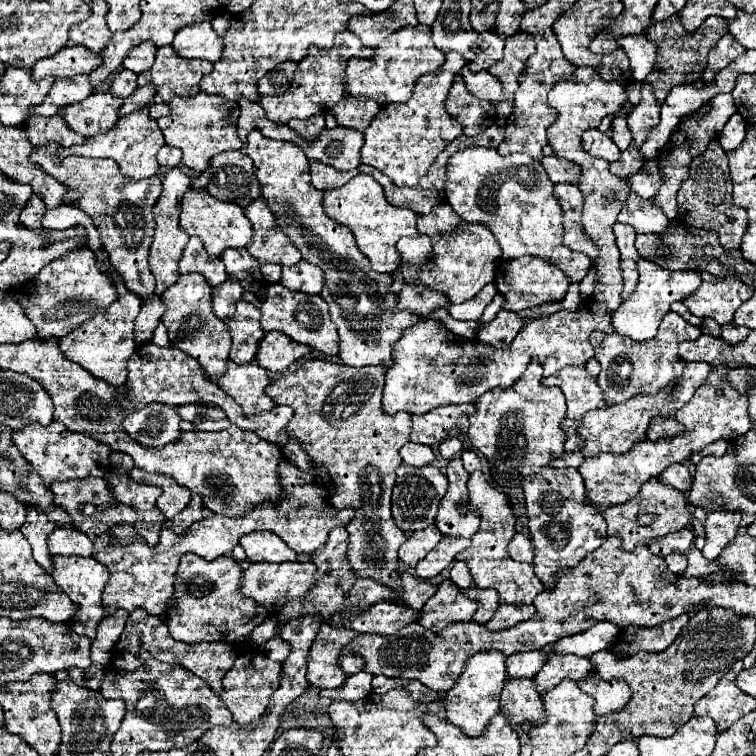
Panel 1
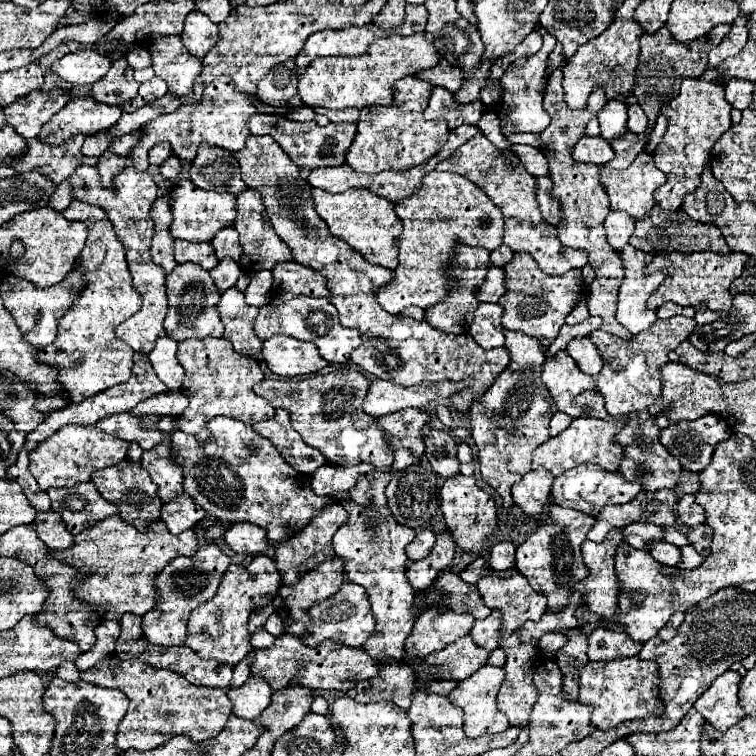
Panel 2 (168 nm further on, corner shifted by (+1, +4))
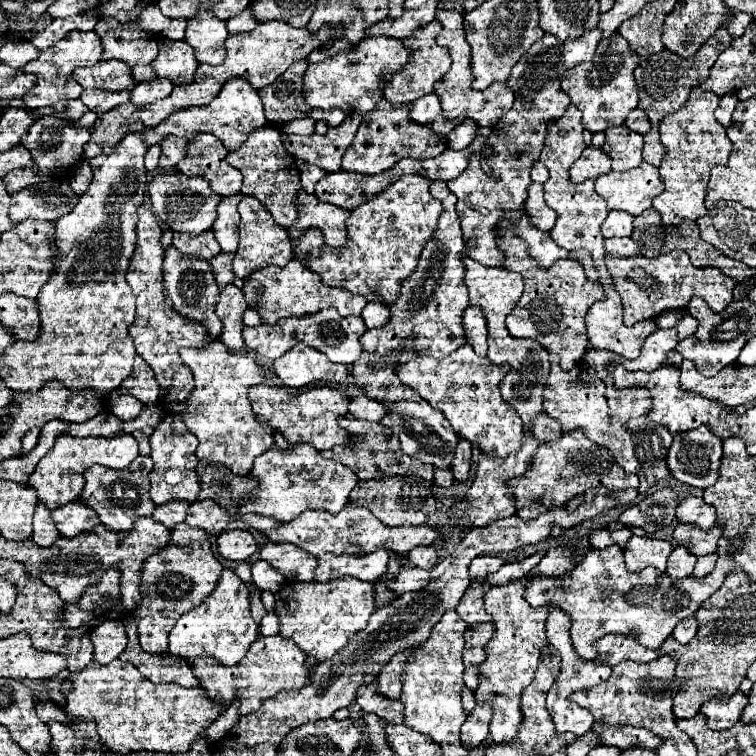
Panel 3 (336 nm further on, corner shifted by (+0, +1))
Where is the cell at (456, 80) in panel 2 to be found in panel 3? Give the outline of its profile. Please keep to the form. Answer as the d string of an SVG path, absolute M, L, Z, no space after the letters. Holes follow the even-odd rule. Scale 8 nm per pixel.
M430 21L426 25L420 25L420 29L414 29L414 33L406 39L402 39L404 47L410 51L410 59L404 65L404 69L396 71L394 75L386 75L384 77L384 87L382 87L382 95L384 99L390 101L390 105L400 107L406 103L414 103L416 99L420 99L422 95L434 91L434 83L442 79L442 75L451 67L451 58L448 50L436 43L436 35L438 35L438 21Z

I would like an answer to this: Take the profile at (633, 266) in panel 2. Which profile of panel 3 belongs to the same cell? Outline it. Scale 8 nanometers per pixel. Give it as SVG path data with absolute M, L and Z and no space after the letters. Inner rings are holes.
M630 237L606 239L604 247L606 247L608 253L616 253L616 255L622 255L622 257L630 257L630 255L634 255L634 249L638 249L638 245Z

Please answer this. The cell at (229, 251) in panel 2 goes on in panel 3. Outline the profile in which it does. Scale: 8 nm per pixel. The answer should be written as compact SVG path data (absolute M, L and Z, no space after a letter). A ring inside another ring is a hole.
M232 195L232 197L222 197L218 203L218 219L214 221L214 233L216 241L220 243L222 251L236 251L238 249L238 203L242 201L244 195Z

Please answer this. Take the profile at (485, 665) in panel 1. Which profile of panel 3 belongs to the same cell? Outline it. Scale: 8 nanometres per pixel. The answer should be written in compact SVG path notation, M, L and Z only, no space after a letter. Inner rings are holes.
M476 705L468 715L466 723L462 725L462 737L466 749L474 749L488 739L488 725L490 725L490 705Z

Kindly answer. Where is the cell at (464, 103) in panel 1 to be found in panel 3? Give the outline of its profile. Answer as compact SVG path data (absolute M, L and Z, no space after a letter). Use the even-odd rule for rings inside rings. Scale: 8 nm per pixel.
M428 93L410 105L410 121L418 125L426 125L440 135L448 135L460 123L460 121L446 121L442 117L442 109L436 93Z

